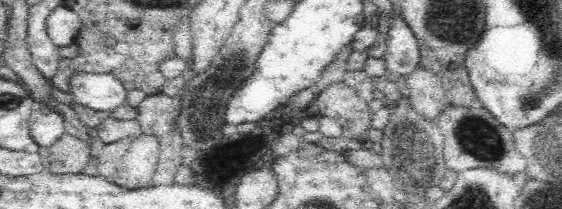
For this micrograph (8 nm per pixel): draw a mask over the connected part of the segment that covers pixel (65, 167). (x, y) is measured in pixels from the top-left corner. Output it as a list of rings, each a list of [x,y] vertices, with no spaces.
[[[65,130],[54,143],[48,146],[50,158],[48,158],[46,170],[56,174],[84,172],[84,168],[92,160],[90,151],[89,141]]]

